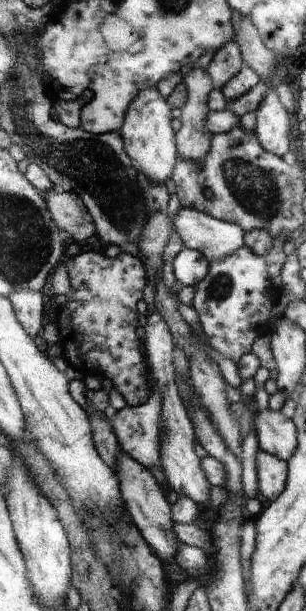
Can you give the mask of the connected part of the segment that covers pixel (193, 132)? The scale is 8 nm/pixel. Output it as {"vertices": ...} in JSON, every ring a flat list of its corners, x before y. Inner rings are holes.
{"vertices":[[192,67,193,70,182,78,187,88,187,101,184,103,180,121,182,127,177,132,178,154,184,160,202,162,209,156,213,134,207,129,209,94,213,92,213,81,206,70]]}

